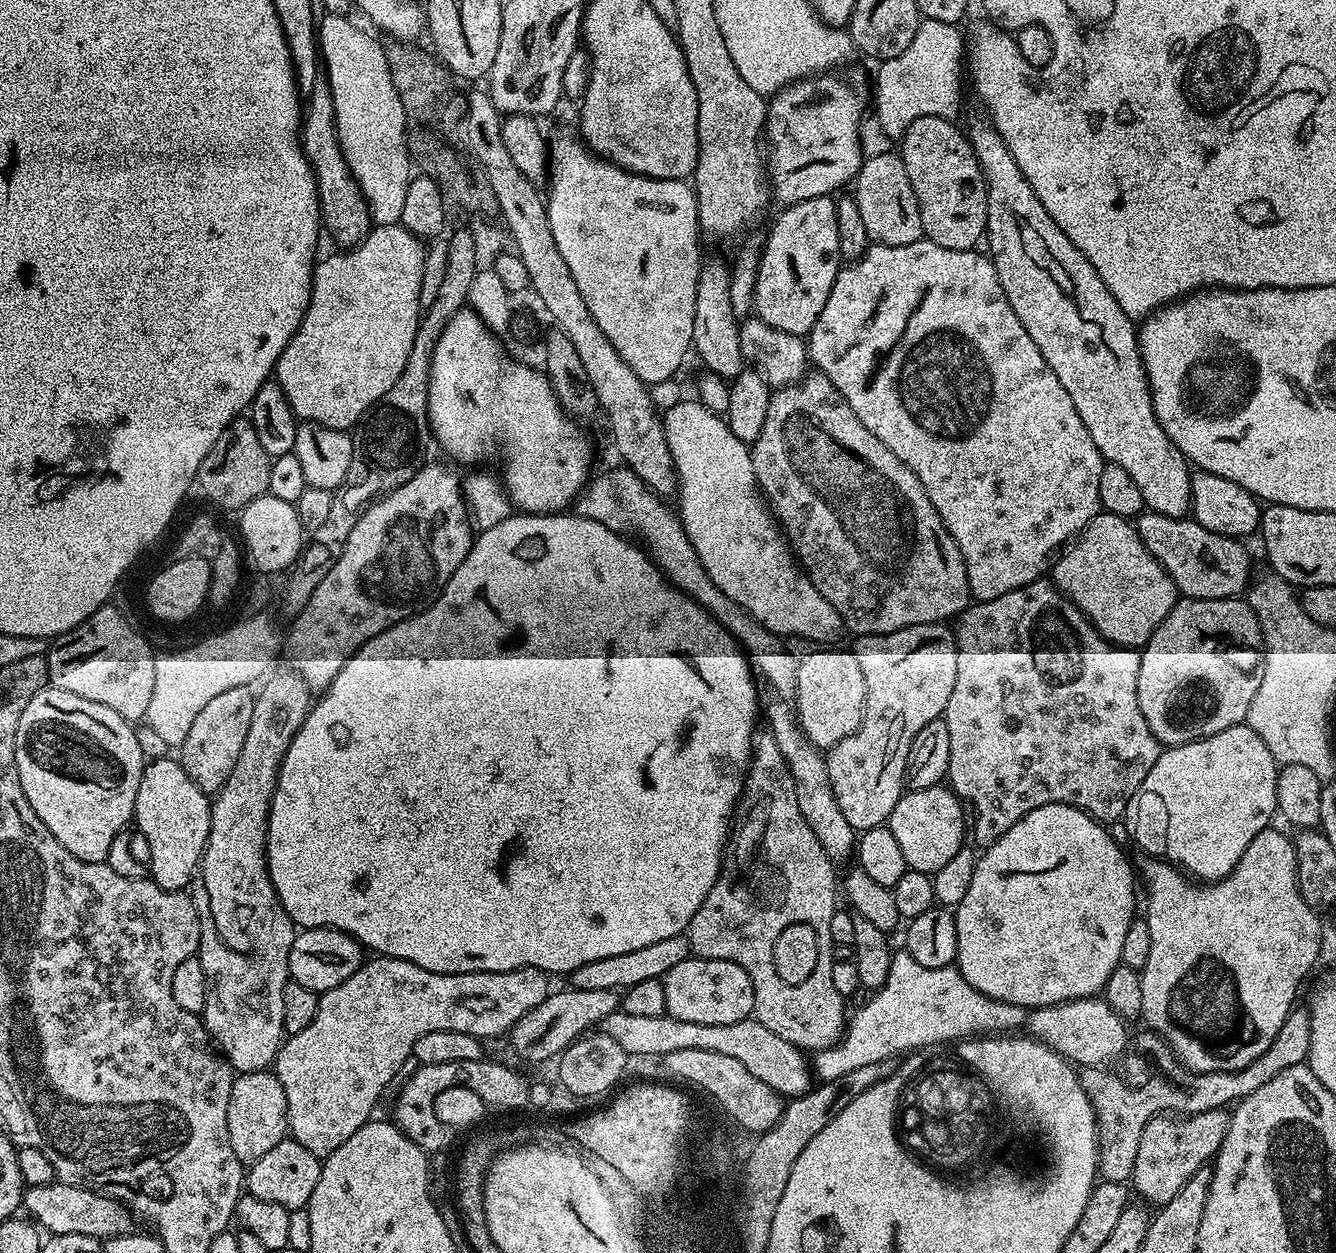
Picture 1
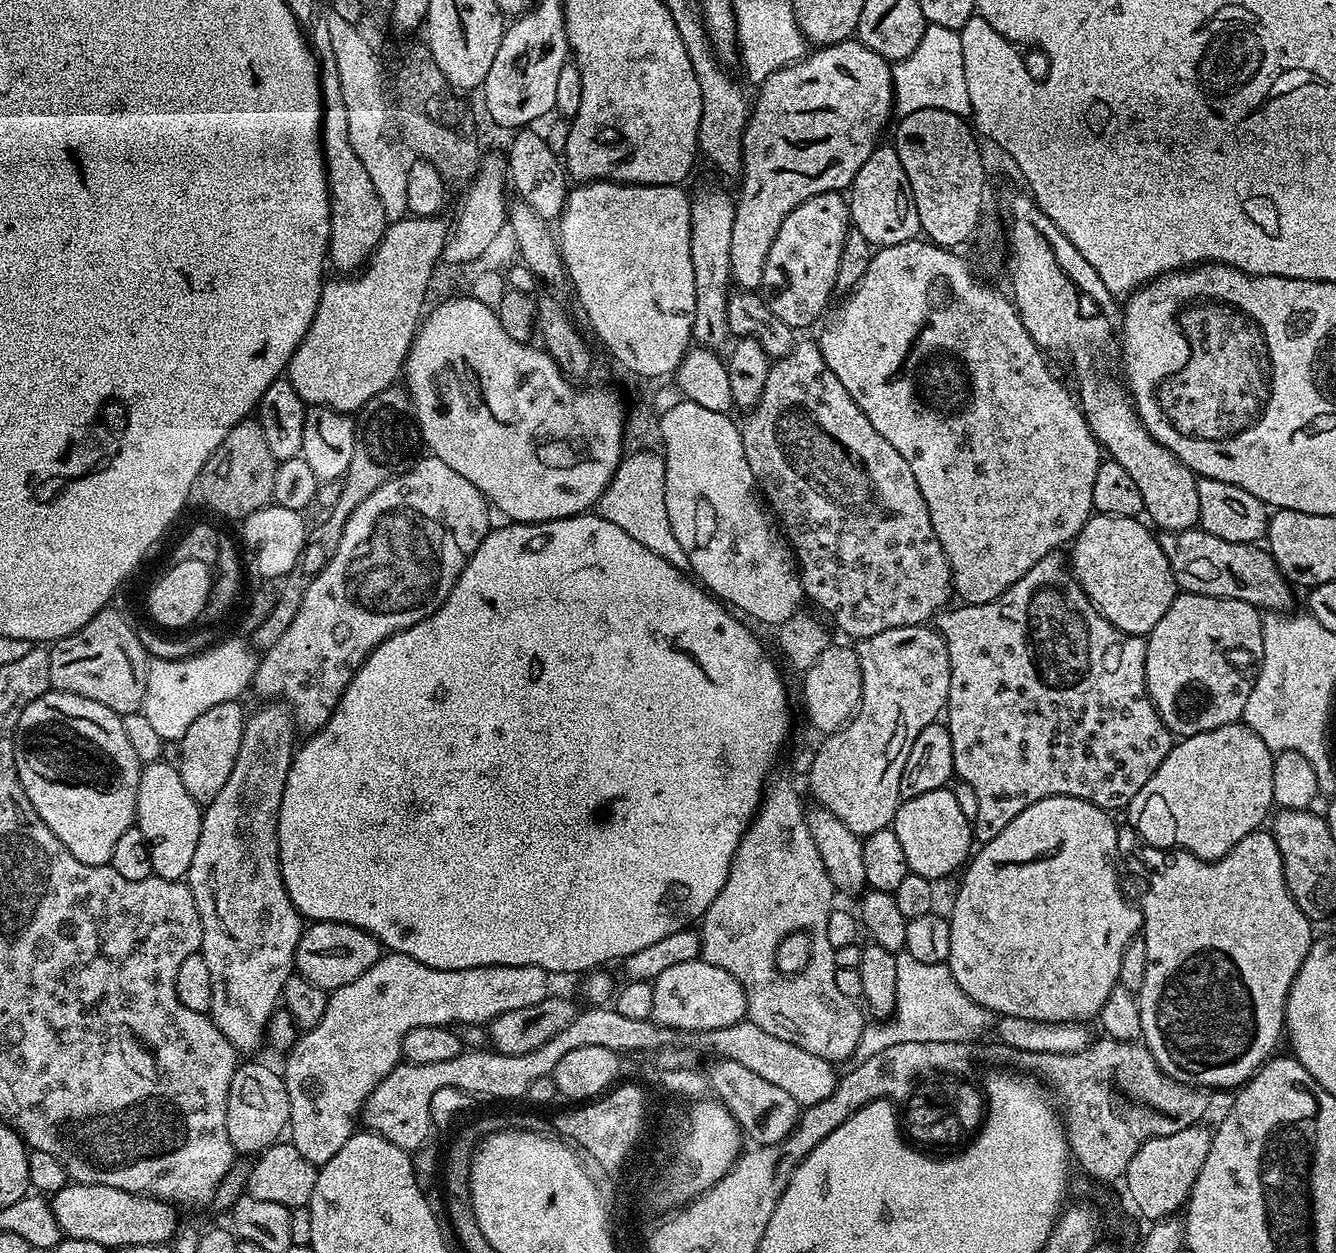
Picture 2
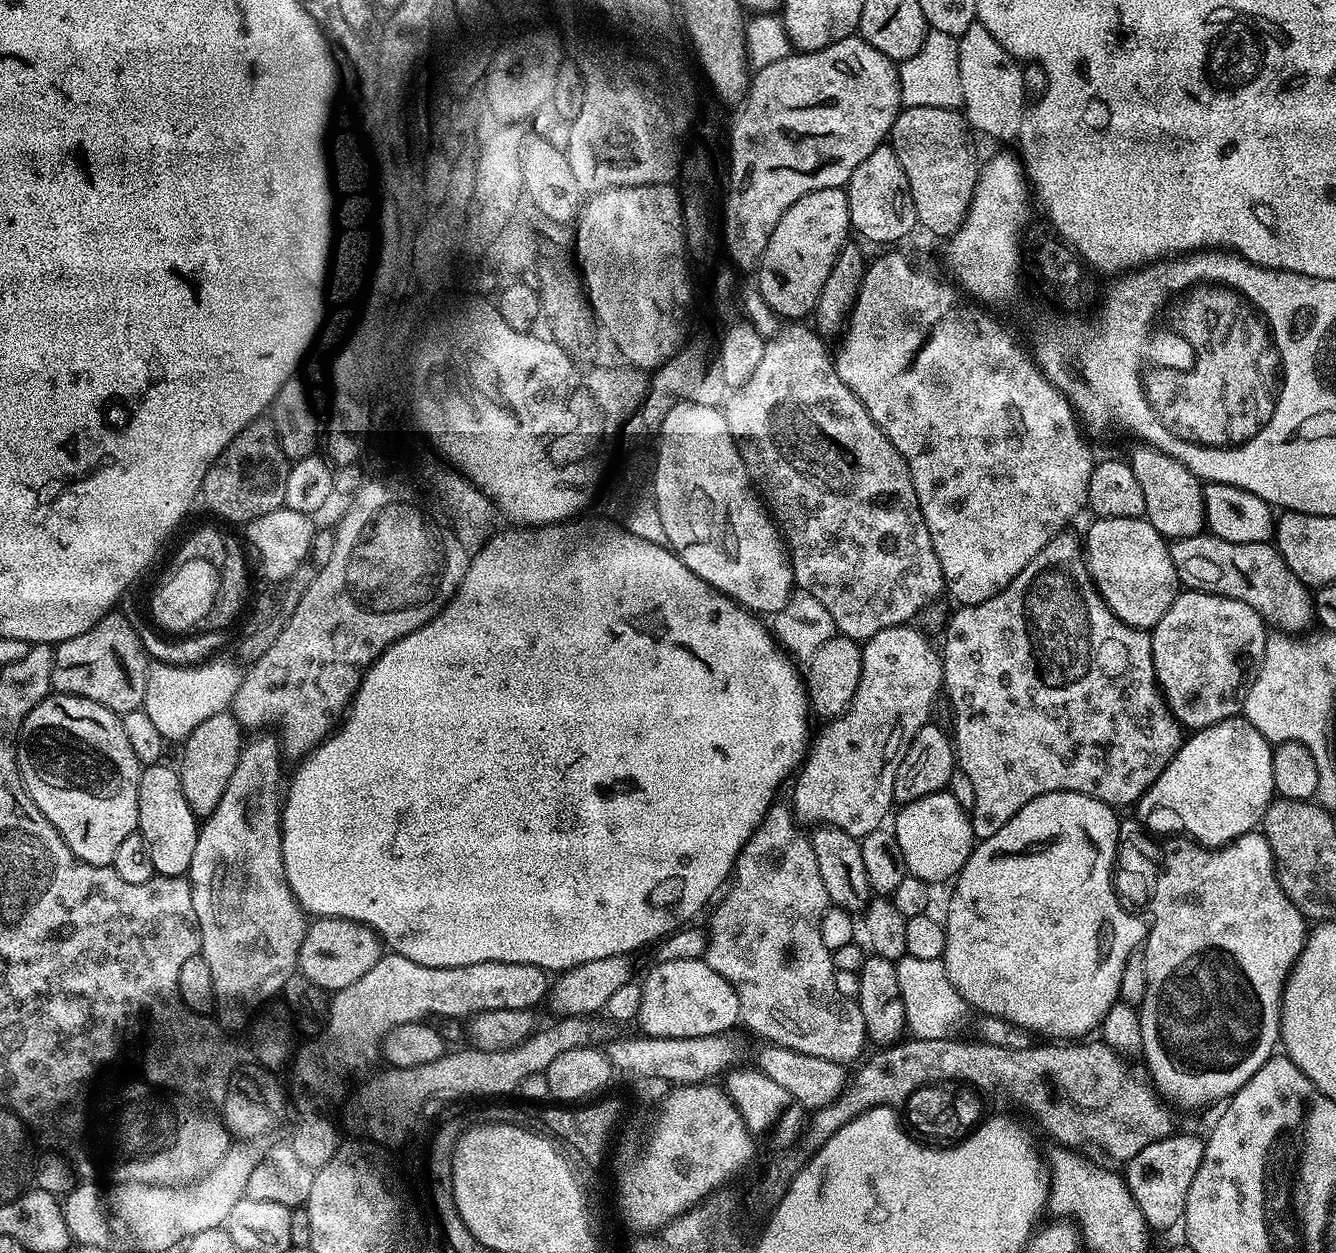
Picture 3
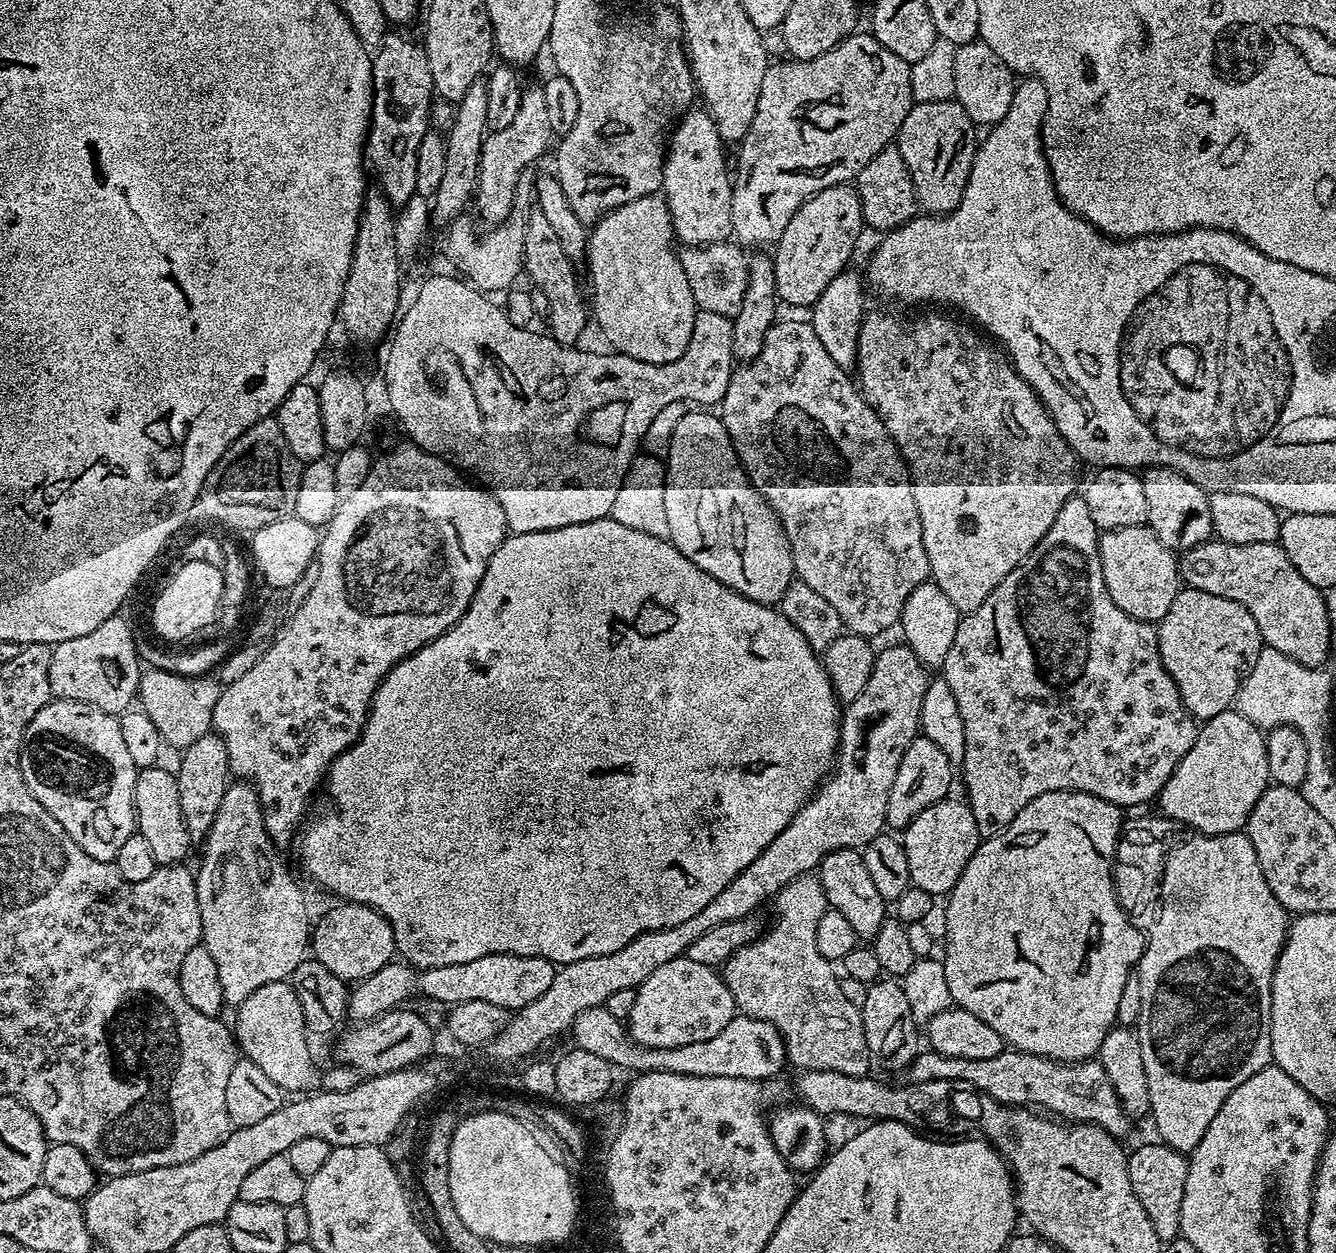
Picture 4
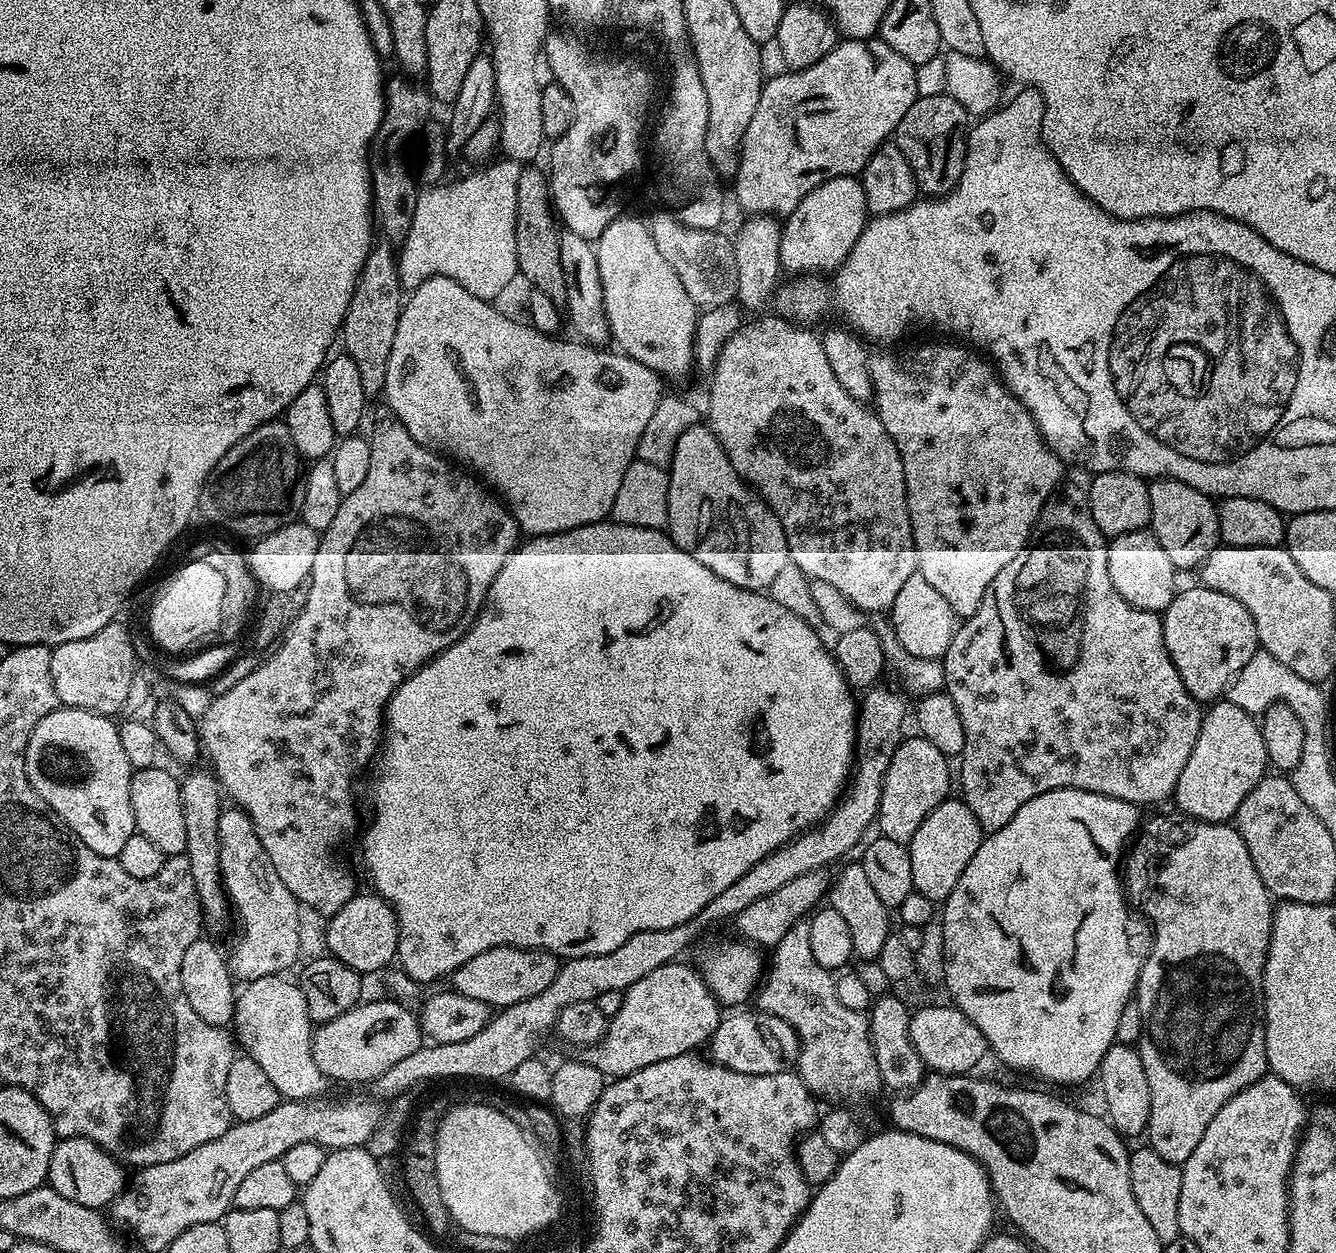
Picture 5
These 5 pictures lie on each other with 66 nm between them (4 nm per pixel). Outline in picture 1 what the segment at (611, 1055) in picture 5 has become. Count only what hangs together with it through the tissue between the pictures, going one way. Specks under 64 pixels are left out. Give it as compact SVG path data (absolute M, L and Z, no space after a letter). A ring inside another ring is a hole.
M689 958L678 962L674 970L670 970L662 978L666 990L665 1013L682 1022L706 1023L722 1026L726 1022L747 1020L754 1012L754 982L750 982L750 974L738 966L738 962L729 960L701 960Z

